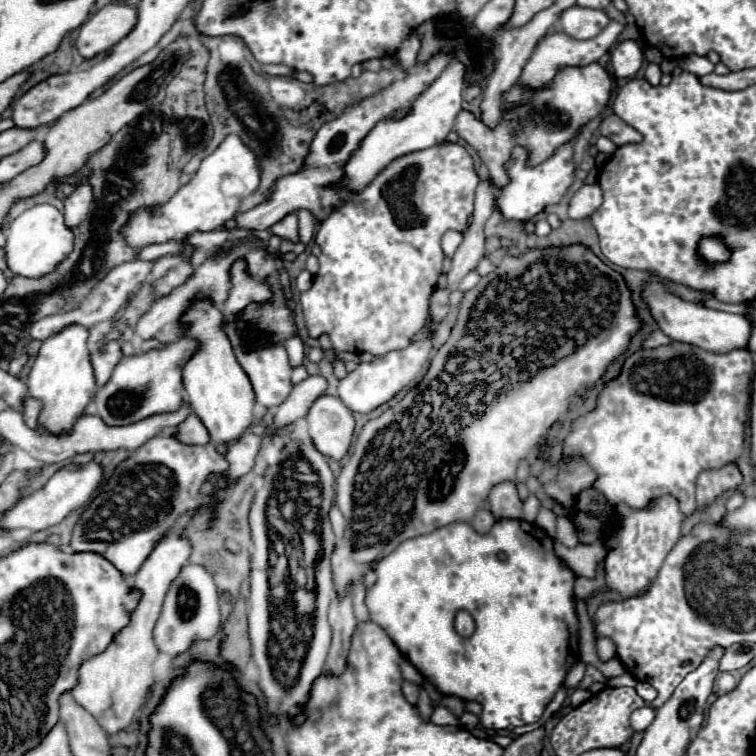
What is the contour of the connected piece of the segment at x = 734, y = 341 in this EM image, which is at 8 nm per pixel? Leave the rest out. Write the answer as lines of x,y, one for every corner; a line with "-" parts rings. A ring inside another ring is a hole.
647,284
643,296
649,302
651,314
659,322
661,330
675,342
693,344
693,346
699,346
713,354
727,354
727,352
733,352
739,348
747,348
747,344
749,344
751,324
745,316
695,306
693,302
683,302
681,298
669,294
661,284

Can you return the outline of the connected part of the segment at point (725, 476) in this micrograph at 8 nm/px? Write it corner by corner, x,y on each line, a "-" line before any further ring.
725,464
719,470
707,470
697,480
697,506
707,508
711,506
723,492
737,490
743,482
743,474
739,472
737,464

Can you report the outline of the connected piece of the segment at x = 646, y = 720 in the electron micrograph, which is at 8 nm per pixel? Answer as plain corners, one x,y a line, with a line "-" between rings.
643,706
643,708
637,708
633,714
631,714
631,728
635,732
643,732
655,718
655,710
651,706

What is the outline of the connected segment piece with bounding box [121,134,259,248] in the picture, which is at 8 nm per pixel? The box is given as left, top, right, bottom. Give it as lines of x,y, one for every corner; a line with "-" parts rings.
227,136
221,146
209,154
197,174
177,190
177,194
153,208
135,210
127,224
121,228
121,234
129,248
145,248
149,244
163,244
169,240
185,242
195,232
209,232
231,220
239,210
243,198
251,196
259,186
259,168
255,162
255,154
237,138

